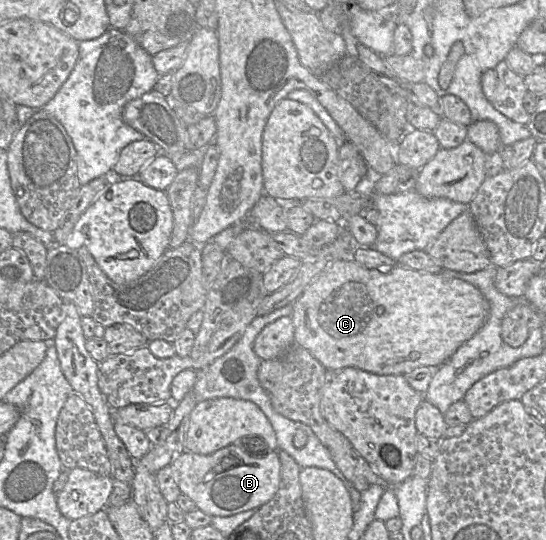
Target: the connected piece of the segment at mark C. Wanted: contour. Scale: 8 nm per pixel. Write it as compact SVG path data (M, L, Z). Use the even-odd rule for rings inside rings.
M340 259L329 265L293 302L291 318L295 328L295 345L308 350L326 370L355 367L377 375L405 375L418 367L436 369L444 364L463 343L483 327L488 317L488 309L489 303L480 290L461 279L420 272L398 264L388 272L381 272L376 269L367 269L354 259Z

